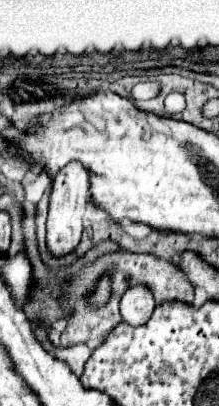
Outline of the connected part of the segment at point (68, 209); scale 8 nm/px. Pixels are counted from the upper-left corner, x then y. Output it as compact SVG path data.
M71 161L53 179L47 217L47 247L53 255L65 255L77 247L83 231L83 213L87 203L89 203L89 173L83 167L83 163Z

